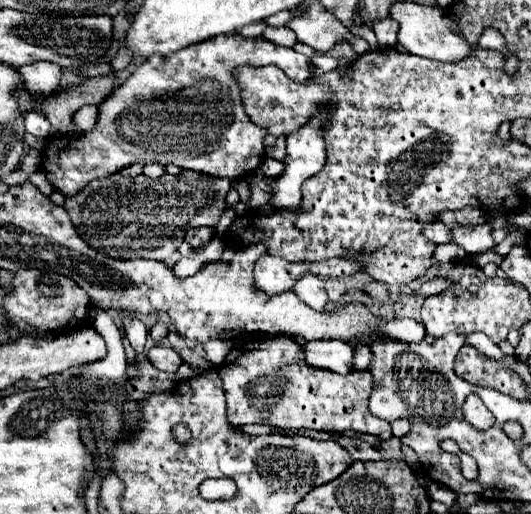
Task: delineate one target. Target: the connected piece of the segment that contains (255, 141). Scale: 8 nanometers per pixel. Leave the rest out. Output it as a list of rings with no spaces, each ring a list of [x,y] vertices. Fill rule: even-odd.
[[[223,34],[209,38],[209,42],[189,46],[189,50],[179,50],[177,54],[147,58],[107,100],[101,102],[99,120],[93,132],[49,138],[43,160],[47,180],[69,196],[91,180],[119,172],[135,162],[175,164],[231,182],[245,180],[261,166],[263,140],[267,136],[267,132],[245,114],[239,94],[237,100],[231,94],[231,88],[241,88],[235,70],[245,64],[273,64],[295,82],[305,82],[311,76],[309,58],[293,48],[277,46],[263,36],[241,38]]]

